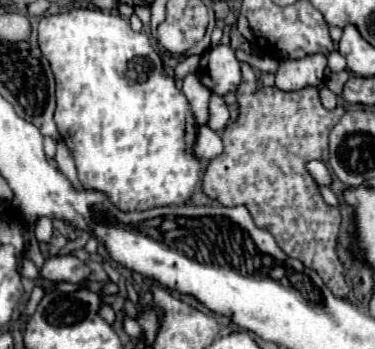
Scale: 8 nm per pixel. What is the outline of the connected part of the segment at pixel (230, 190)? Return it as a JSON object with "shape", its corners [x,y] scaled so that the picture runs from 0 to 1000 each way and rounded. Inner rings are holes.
{"shape":[[[643,178],[643,206],[648,206],[648,235],[632,258],[632,292],[637,292],[637,338],[632,350],[611,355],[611,372],[600,372],[595,395],[595,441],[568,453],[541,499],[541,550],[589,579],[595,590],[653,590],[680,642],[691,653],[707,653],[712,665],[728,670],[739,705],[776,739],[803,745],[819,768],[840,774],[856,802],[867,802],[872,825],[904,848],[920,854],[931,825],[915,802],[915,762],[893,728],[893,699],[899,699],[899,670],[904,670],[904,642],[909,642],[909,607],[893,590],[877,590],[861,579],[840,516],[813,481],[819,458],[861,458],[872,464],[877,430],[872,430],[872,390],[888,372],[888,361],[909,344],[920,315],[899,304],[893,315],[867,315],[851,292],[851,264],[845,252],[824,246],[792,264],[755,264],[749,258],[749,321],[723,321],[723,327],[659,327],[664,287],[685,264],[685,223],[675,195],[659,178]],[[691,350],[717,350],[723,372],[664,372],[653,355],[691,355]]]}

